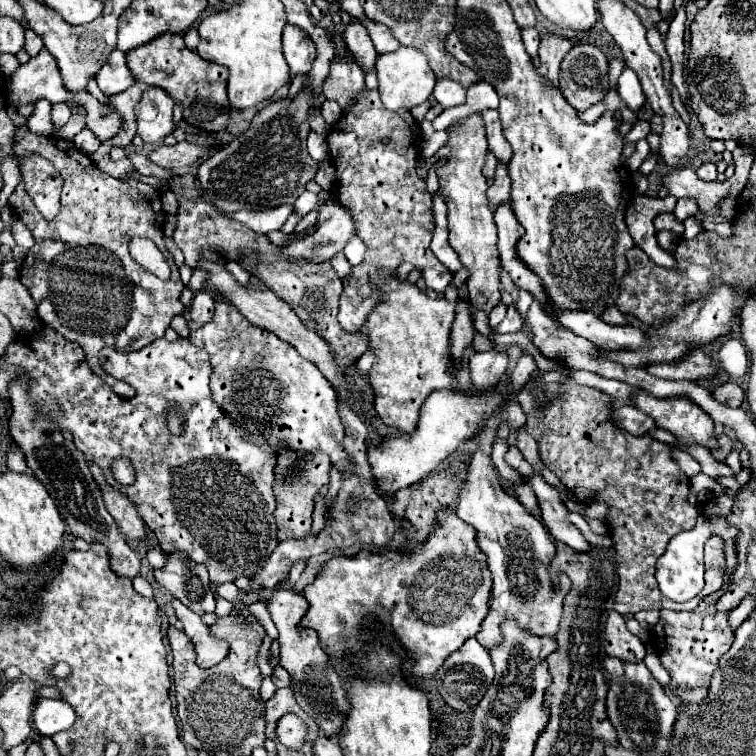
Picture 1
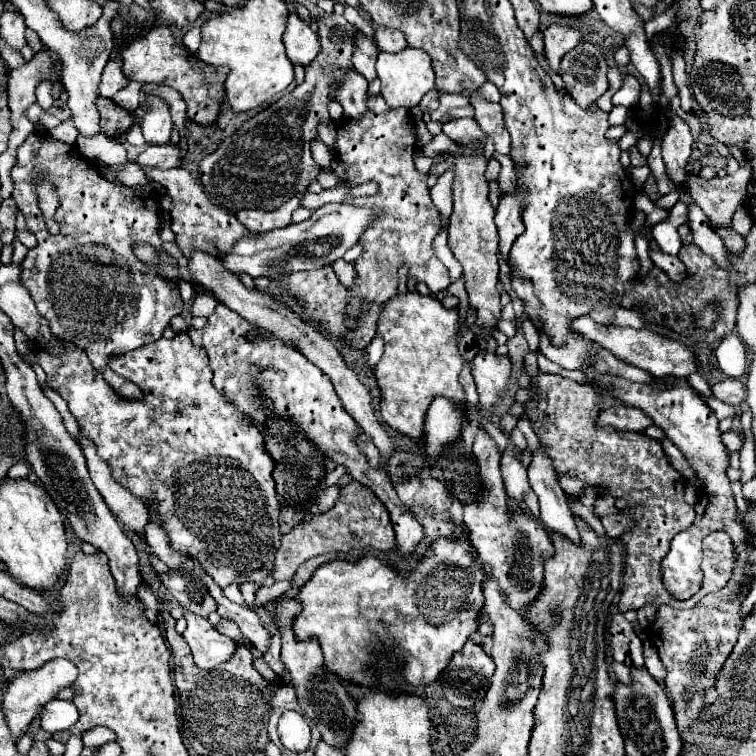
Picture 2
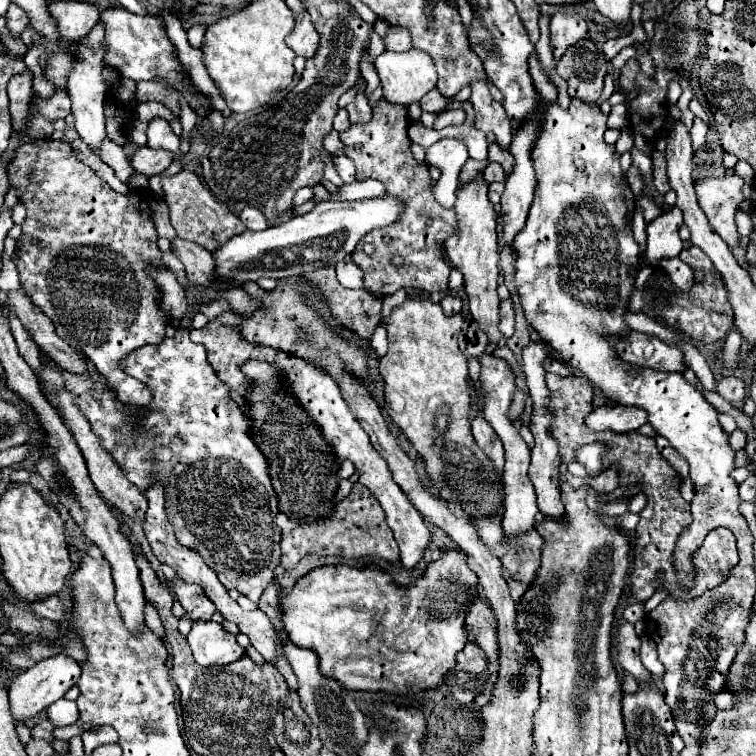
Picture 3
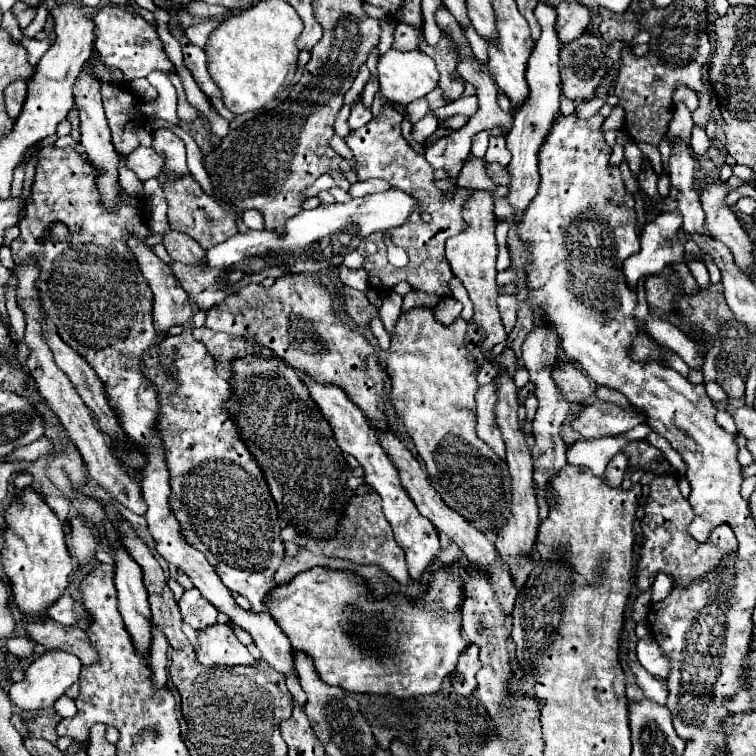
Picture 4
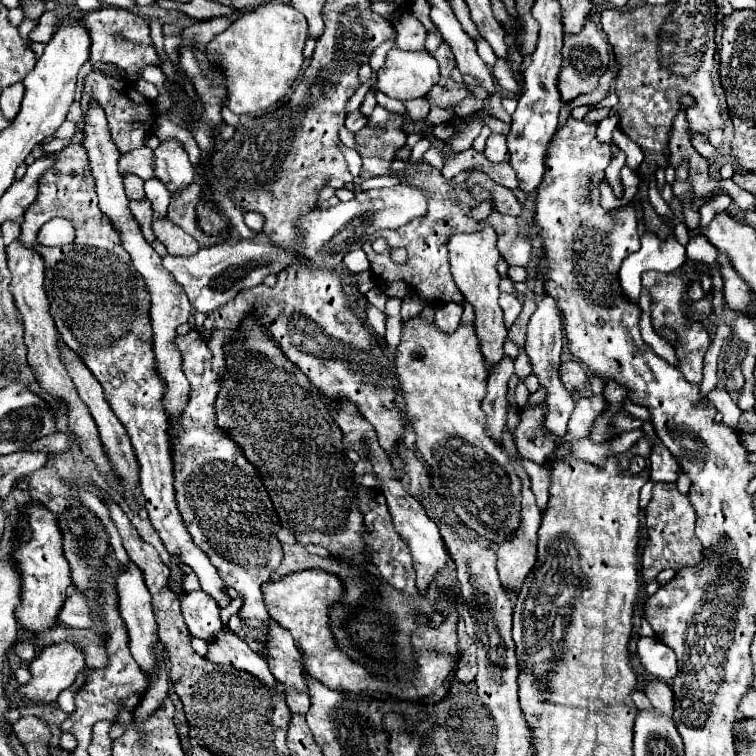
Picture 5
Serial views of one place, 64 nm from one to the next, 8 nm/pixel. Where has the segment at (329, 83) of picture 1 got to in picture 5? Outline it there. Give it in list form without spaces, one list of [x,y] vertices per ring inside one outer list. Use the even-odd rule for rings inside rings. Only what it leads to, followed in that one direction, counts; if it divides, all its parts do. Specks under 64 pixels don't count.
[[[356,110],[356,112],[348,114],[348,118],[346,118],[346,128],[348,128],[352,134],[356,134],[356,132],[360,132],[360,130],[366,126],[366,122],[368,122],[368,118],[366,118],[360,110]]]

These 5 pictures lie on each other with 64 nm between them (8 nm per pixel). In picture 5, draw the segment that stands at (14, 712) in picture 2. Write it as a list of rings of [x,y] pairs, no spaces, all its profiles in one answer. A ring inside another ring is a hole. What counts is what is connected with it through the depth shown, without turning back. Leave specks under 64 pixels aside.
[[[64,640],[64,642],[58,642],[58,644],[52,644],[52,646],[46,646],[38,658],[34,658],[32,666],[30,666],[30,672],[32,672],[32,680],[22,686],[18,692],[28,698],[28,700],[40,700],[40,702],[56,702],[58,694],[72,686],[74,680],[76,680],[76,674],[86,666],[84,662],[84,652],[82,648],[78,648],[72,640]]]

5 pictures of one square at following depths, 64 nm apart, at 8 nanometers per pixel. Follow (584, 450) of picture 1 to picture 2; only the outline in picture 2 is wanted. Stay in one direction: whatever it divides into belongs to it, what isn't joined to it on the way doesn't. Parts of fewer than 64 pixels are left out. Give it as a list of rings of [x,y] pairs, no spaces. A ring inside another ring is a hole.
[[[538,374],[534,384],[536,388],[528,388],[530,402],[526,412],[540,442],[548,446],[548,454],[552,454],[556,462],[554,468],[584,480],[584,484],[590,488],[602,484],[602,494],[612,494],[616,500],[630,494],[626,514],[636,520],[636,526],[620,538],[626,548],[622,596],[618,600],[620,610],[638,610],[650,602],[656,606],[666,604],[672,608],[692,608],[702,596],[724,588],[736,564],[734,546],[726,532],[714,532],[702,544],[704,582],[700,592],[682,601],[672,598],[668,590],[664,590],[660,562],[664,554],[668,554],[672,538],[694,522],[694,508],[684,500],[686,478],[670,466],[660,442],[642,432],[620,432],[614,428],[594,426],[594,420],[600,412],[600,398],[590,384],[580,384],[554,374]]]

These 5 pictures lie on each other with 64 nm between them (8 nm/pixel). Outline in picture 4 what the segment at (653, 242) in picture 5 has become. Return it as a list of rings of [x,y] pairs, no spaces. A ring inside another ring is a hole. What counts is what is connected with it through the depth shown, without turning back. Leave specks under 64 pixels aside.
[[[678,210],[662,212],[650,224],[644,226],[644,230],[640,234],[640,244],[642,244],[640,252],[626,258],[626,262],[624,262],[624,276],[626,276],[626,282],[628,282],[630,290],[636,290],[638,280],[642,276],[660,274],[664,268],[670,268],[676,262],[684,262],[684,246],[678,242],[678,236],[676,236],[680,226],[682,226],[682,214]]]

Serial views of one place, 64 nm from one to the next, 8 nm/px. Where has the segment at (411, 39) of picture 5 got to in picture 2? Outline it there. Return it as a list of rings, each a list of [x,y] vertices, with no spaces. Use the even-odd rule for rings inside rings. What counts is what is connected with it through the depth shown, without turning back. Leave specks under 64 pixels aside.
[[[370,24],[374,30],[376,30],[376,42],[378,42],[378,48],[382,52],[400,52],[400,50],[406,50],[406,38],[404,34],[400,34],[400,30],[392,30],[392,28],[384,28],[384,26],[378,26],[378,24]]]

